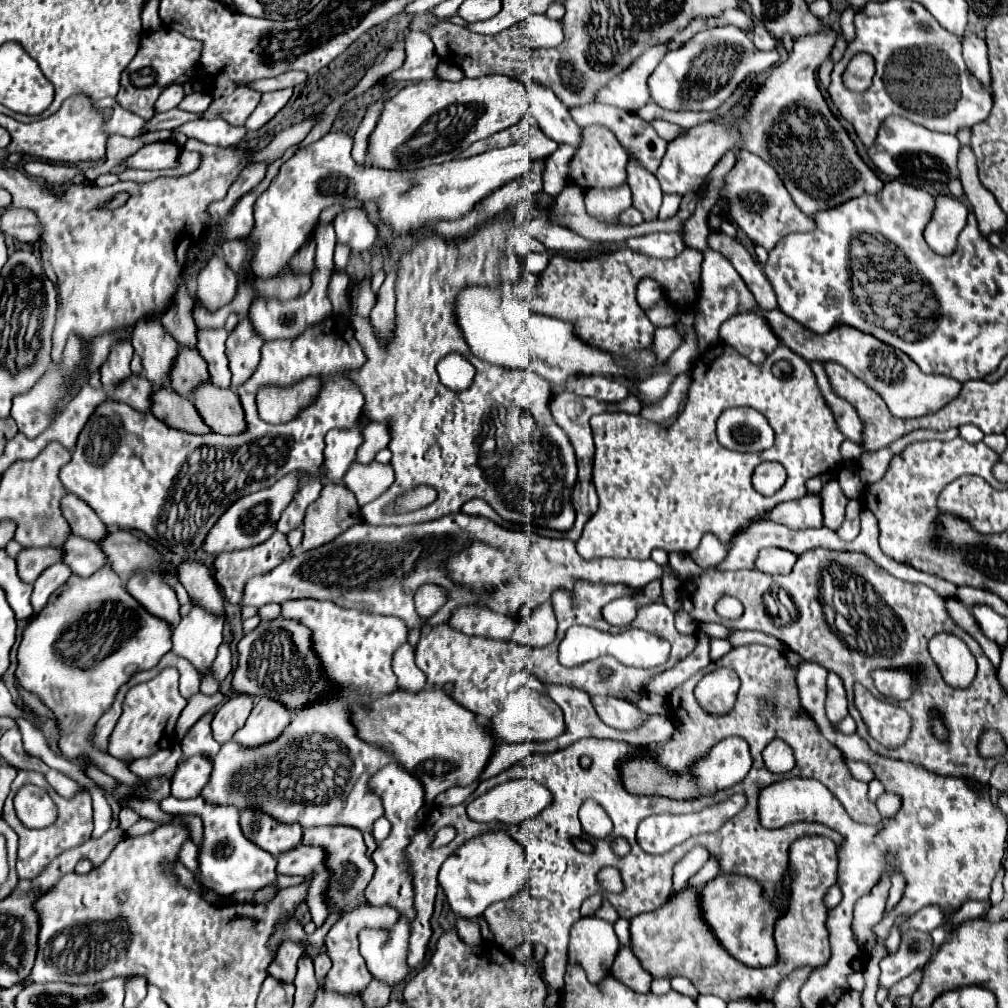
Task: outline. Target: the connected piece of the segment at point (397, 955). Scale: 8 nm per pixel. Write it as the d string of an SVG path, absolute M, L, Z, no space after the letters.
M399 916L391 930L359 932L361 956L377 980L393 986L407 978L409 966L405 960L405 950L408 948L409 936L410 926L405 916Z

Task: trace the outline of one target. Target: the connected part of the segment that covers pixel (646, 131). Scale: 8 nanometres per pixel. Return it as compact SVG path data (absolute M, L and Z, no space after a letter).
M595 104L595 106L583 106L583 108L571 108L571 116L579 122L579 126L591 126L591 124L601 124L605 128L609 128L617 140L623 144L623 148L627 150L629 158L635 158L637 162L641 162L643 168L647 168L649 172L655 172L659 168L659 162L665 154L667 142L663 138L657 136L657 132L653 130L653 126L649 122L645 122L643 118L635 118L635 122L631 122L631 112L623 110L623 108L615 108L609 104Z

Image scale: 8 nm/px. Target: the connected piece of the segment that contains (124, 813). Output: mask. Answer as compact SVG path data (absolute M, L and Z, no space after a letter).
M123 808L119 814L119 828L125 832L129 826L133 826L139 820L139 816L135 812L131 812L129 808Z

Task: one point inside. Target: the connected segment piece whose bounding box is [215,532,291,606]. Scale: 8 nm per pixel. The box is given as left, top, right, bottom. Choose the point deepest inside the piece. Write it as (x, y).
(232, 569)

